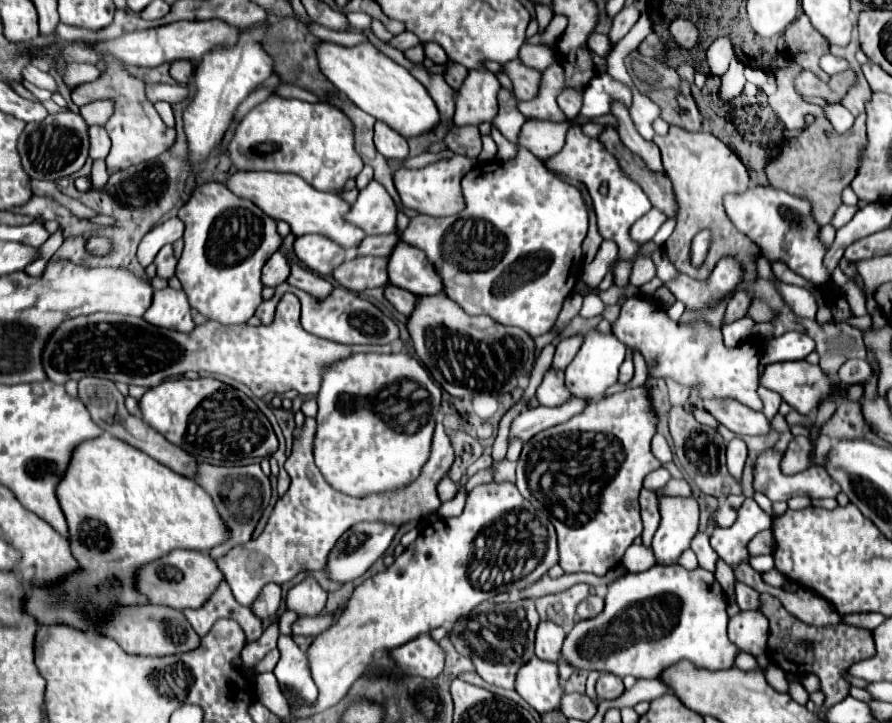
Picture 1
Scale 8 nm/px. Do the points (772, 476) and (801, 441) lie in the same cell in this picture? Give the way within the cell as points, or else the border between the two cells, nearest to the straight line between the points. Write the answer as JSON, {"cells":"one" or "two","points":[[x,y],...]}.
{"cells":"two","points":[[784,453],[782,461],[779,462],[779,467],[785,474],[798,474],[799,472],[803,472],[803,470],[808,470],[813,464]]}

